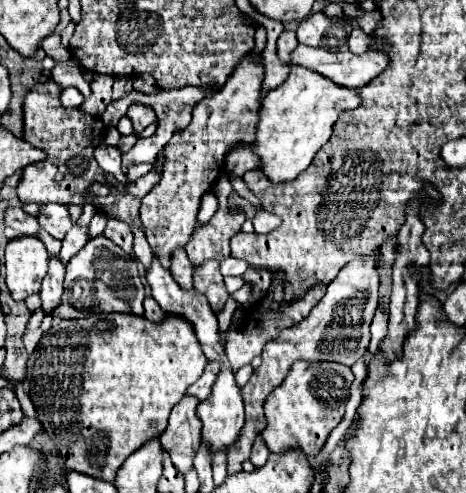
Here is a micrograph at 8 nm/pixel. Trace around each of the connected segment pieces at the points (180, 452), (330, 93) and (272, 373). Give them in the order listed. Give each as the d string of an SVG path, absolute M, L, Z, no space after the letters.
M184 395L172 409L168 427L160 441L168 451L174 467L181 473L192 469L192 459L200 447L200 419L196 419L196 397Z
M290 65L288 79L268 91L260 109L260 127L256 135L256 155L262 159L262 171L274 183L296 179L314 159L316 151L330 139L332 125L342 111L360 105L358 89L344 87L306 67Z
M376 251L374 255L360 255L358 259L350 261L338 277L328 285L326 295L318 301L316 307L312 307L310 315L302 319L298 325L292 325L284 329L278 339L272 339L266 343L262 351L262 365L254 369L254 375L250 381L242 387L242 399L246 407L246 423L242 427L240 439L236 441L236 447L228 451L228 475L234 475L242 471L242 463L250 457L252 443L256 435L266 427L264 419L264 399L268 393L278 387L288 369L292 367L294 361L304 359L304 361L338 361L344 365L354 365L366 351L370 343L370 323L374 317L374 311L378 307L378 287L380 287L380 275L378 275L378 265L380 265L382 253Z

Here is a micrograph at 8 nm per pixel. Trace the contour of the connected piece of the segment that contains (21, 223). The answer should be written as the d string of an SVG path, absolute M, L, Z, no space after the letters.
M6 207L6 215L4 215L4 223L16 231L20 231L22 235L34 235L38 233L40 225L36 217L30 217L28 213L24 213L20 207Z

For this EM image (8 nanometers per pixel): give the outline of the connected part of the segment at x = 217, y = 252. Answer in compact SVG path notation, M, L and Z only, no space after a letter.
M223 174L214 184L218 211L208 223L196 223L196 229L184 247L194 267L206 259L226 259L230 255L228 241L244 223L244 217L228 213L227 197L233 191L229 178Z

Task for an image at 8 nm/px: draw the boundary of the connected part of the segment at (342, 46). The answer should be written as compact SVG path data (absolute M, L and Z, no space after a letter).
M324 11L310 13L298 25L298 41L308 47L322 47L332 51L348 51L348 37L352 25L346 17L330 17Z

